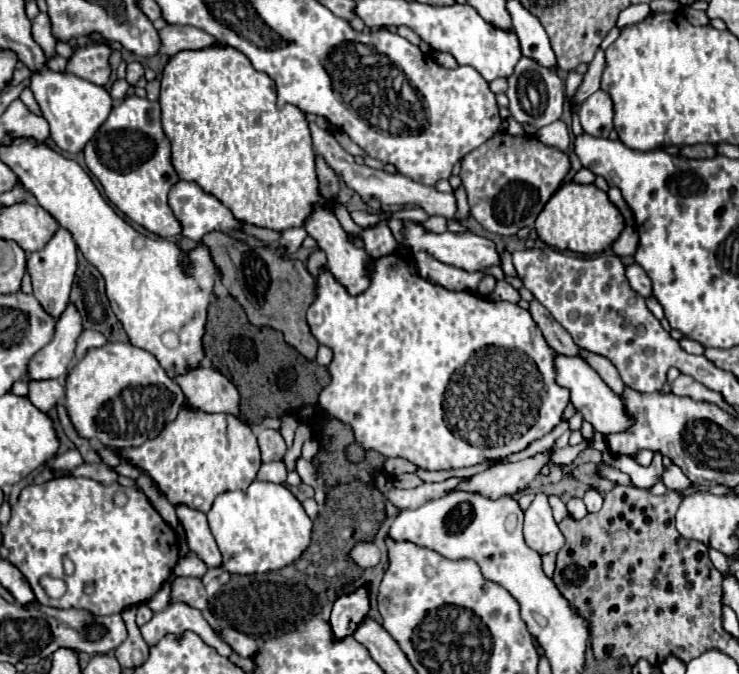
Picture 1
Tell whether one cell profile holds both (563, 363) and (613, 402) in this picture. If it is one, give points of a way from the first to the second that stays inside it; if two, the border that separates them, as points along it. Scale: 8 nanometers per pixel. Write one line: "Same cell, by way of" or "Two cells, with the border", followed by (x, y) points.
Same cell, by way of (583, 373)

